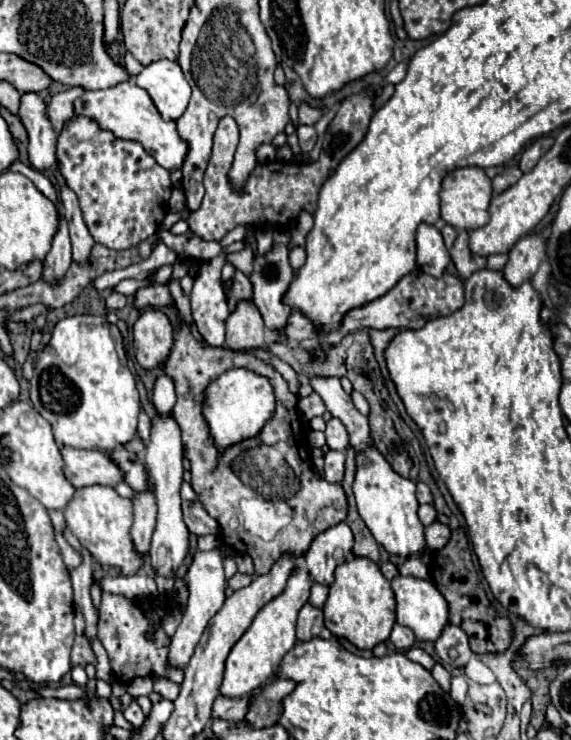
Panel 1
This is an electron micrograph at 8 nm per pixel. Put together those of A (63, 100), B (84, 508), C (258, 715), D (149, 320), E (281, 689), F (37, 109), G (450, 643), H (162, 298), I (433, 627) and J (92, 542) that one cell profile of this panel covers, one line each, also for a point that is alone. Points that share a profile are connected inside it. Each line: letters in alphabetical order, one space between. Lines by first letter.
A
B J
C E
D
F
G
H
I

